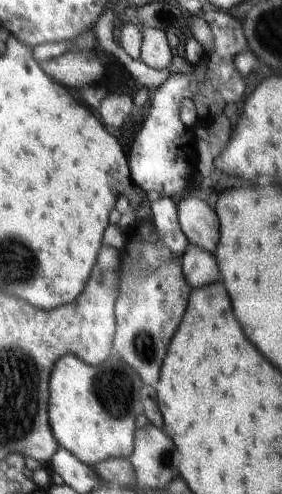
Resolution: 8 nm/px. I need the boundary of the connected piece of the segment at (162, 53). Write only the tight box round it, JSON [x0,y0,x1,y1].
[138,26,172,70]

